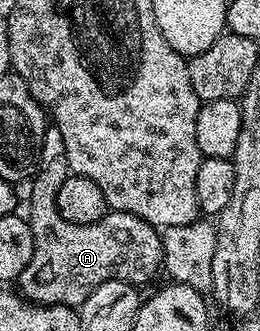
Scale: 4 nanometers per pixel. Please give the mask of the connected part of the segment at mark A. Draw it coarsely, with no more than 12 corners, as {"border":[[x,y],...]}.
{"border":[[40,159],[26,218],[34,257],[18,290],[78,309],[111,279],[162,271],[161,232],[109,213],[74,225]]}

